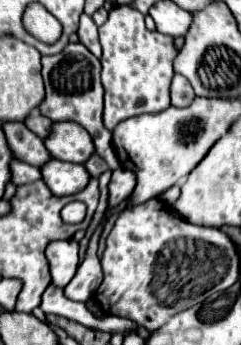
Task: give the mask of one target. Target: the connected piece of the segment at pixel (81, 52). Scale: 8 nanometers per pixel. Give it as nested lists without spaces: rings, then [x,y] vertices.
[[[68,43],[62,53],[42,57],[42,77],[46,85],[46,99],[40,105],[40,113],[54,123],[74,121],[82,125],[94,139],[96,153],[108,163],[110,169],[118,169],[118,157],[112,147],[112,133],[102,125],[102,83],[100,83],[100,61],[82,45]]]

